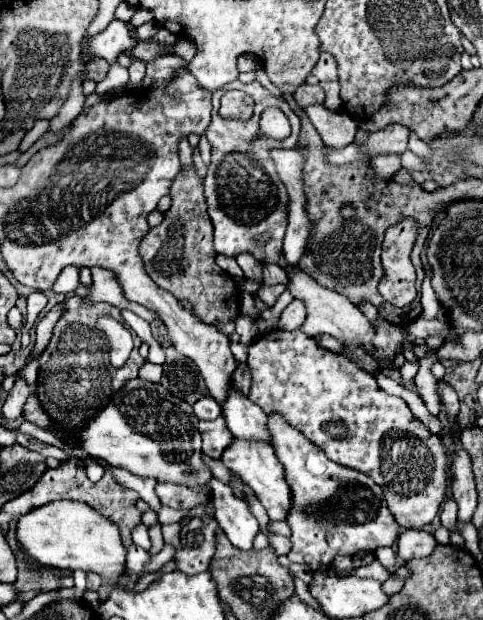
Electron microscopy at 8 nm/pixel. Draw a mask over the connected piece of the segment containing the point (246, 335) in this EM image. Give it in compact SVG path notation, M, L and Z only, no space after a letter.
M250 316L236 318L236 332L240 334L240 344L246 344L246 346L250 346L252 340L256 340L256 336L258 336L256 322Z

